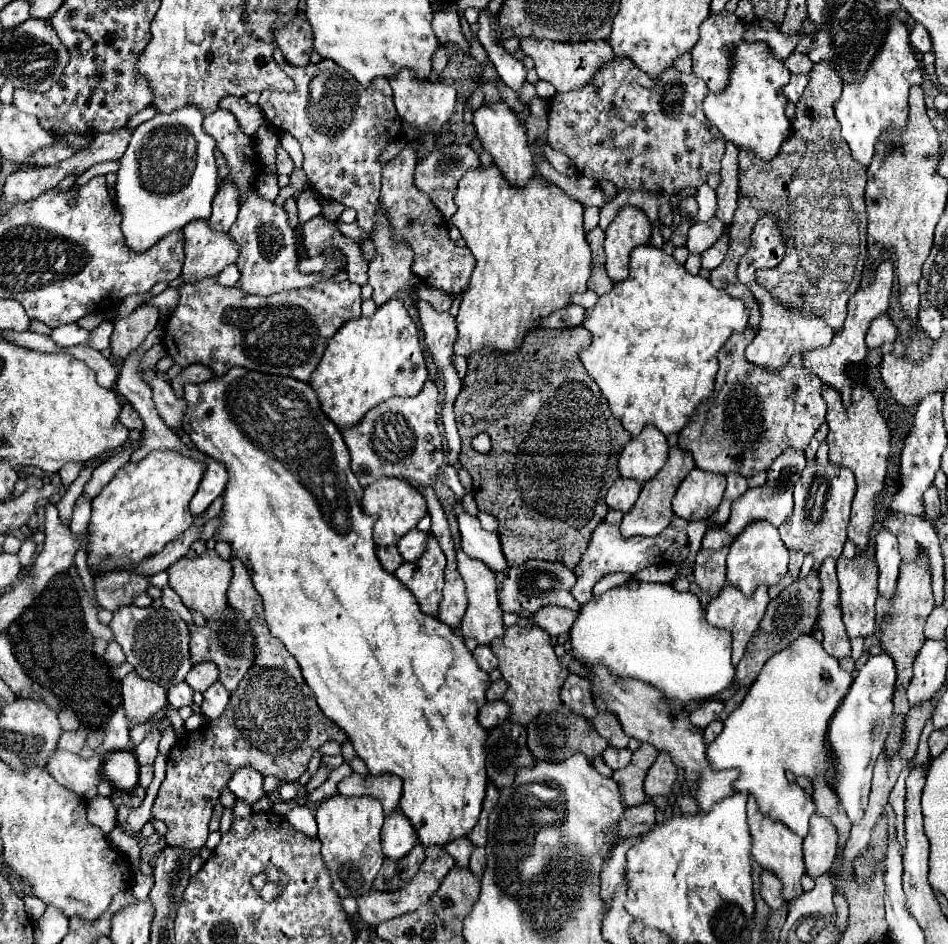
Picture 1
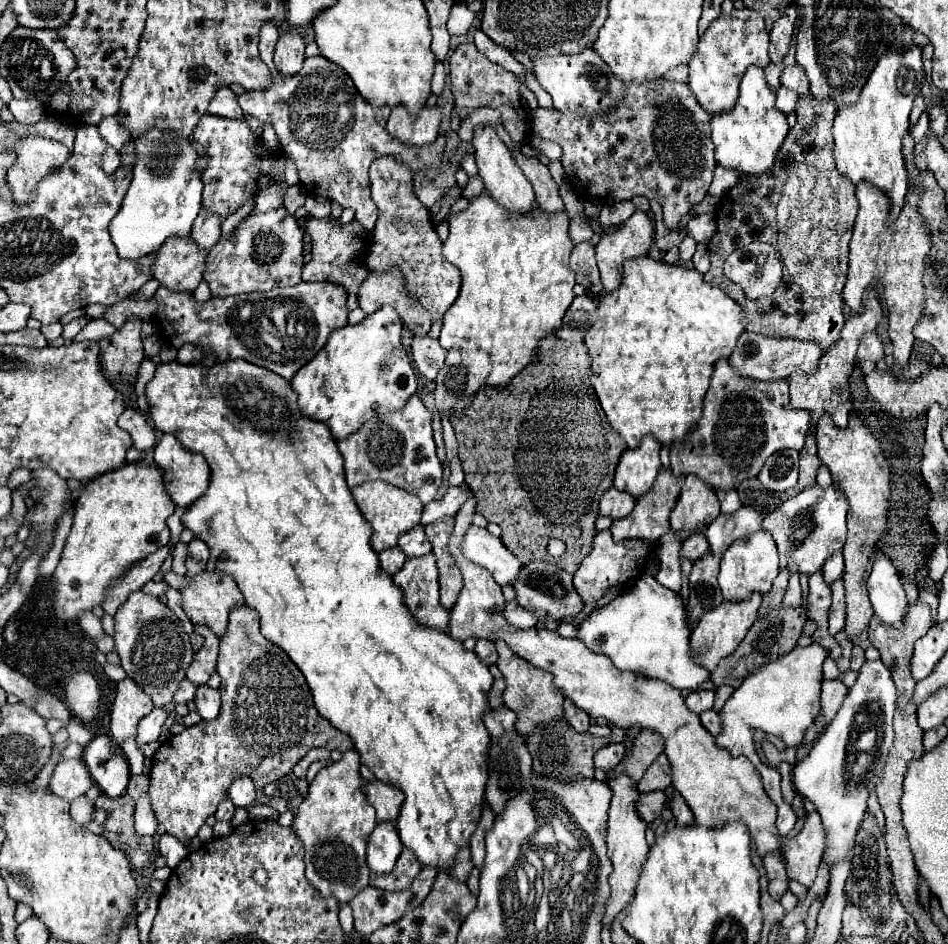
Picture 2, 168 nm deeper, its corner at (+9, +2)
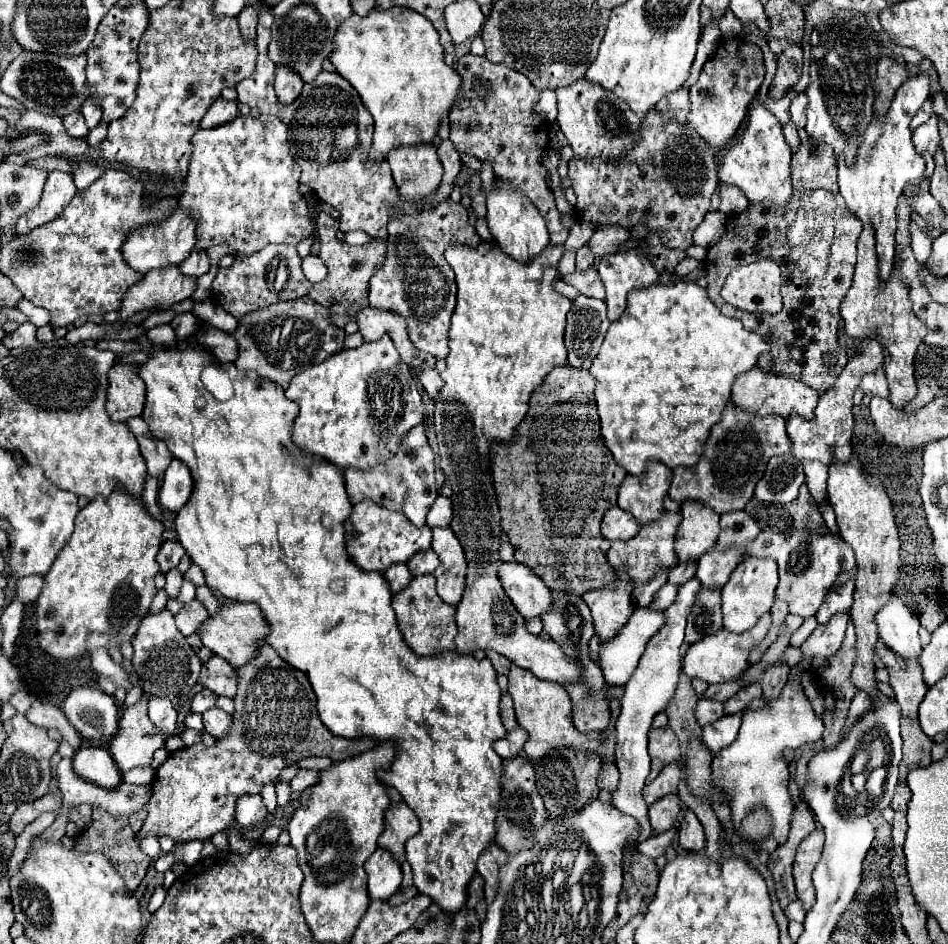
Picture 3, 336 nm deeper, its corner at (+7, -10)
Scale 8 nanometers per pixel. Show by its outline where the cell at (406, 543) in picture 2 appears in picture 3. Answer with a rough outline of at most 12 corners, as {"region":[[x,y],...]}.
{"region":[[433,549],[415,553],[407,567],[417,575],[433,573],[439,557]]}

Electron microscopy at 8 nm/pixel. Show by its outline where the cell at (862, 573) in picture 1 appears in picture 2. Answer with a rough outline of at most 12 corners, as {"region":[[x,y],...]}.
{"region":[[843,581],[831,585],[833,603],[829,607],[829,633],[845,627]]}

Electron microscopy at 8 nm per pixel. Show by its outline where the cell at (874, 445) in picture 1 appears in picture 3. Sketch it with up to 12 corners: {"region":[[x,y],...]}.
{"region":[[861,461],[829,465],[827,499],[857,559],[857,689],[877,693],[875,613],[899,575],[891,499]]}

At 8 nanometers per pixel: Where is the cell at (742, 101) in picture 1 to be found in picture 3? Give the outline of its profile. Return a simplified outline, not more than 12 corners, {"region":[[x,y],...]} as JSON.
{"region":[[757,97],[733,145],[721,147],[719,181],[749,203],[785,207],[791,149]]}

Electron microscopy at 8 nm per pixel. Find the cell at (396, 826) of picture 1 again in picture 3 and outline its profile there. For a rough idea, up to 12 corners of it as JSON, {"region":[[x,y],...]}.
{"region":[[383,847],[367,859],[371,899],[401,885],[399,863]]}

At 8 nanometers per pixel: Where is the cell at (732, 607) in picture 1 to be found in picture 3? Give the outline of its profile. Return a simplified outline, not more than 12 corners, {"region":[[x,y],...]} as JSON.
{"region":[[771,627],[719,629],[693,643],[683,671],[707,683],[737,679]]}

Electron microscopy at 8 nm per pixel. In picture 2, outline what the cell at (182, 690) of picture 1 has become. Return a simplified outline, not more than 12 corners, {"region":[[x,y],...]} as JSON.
{"region":[[183,679],[173,701],[189,703],[195,699],[197,685]]}

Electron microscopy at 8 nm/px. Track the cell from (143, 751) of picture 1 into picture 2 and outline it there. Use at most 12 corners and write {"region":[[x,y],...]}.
{"region":[[153,707],[141,719],[137,745],[157,741],[169,717],[167,707]]}

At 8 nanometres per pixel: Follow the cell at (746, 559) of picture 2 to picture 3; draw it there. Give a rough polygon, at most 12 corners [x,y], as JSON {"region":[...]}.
{"region":[[745,557],[721,589],[723,627],[751,629],[775,601],[777,563]]}

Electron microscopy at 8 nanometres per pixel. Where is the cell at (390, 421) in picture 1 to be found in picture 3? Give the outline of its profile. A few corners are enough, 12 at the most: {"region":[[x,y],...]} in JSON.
{"region":[[425,427],[373,469],[347,469],[351,503],[397,509],[417,527],[439,495]]}

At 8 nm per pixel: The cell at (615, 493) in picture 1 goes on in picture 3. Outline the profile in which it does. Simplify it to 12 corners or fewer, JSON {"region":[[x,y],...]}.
{"region":[[611,507],[601,523],[609,541],[631,539],[637,519],[621,507]]}

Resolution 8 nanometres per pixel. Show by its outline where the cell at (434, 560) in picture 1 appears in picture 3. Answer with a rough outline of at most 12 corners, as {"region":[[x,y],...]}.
{"region":[[435,575],[393,595],[399,629],[417,655],[455,651],[455,607]]}

